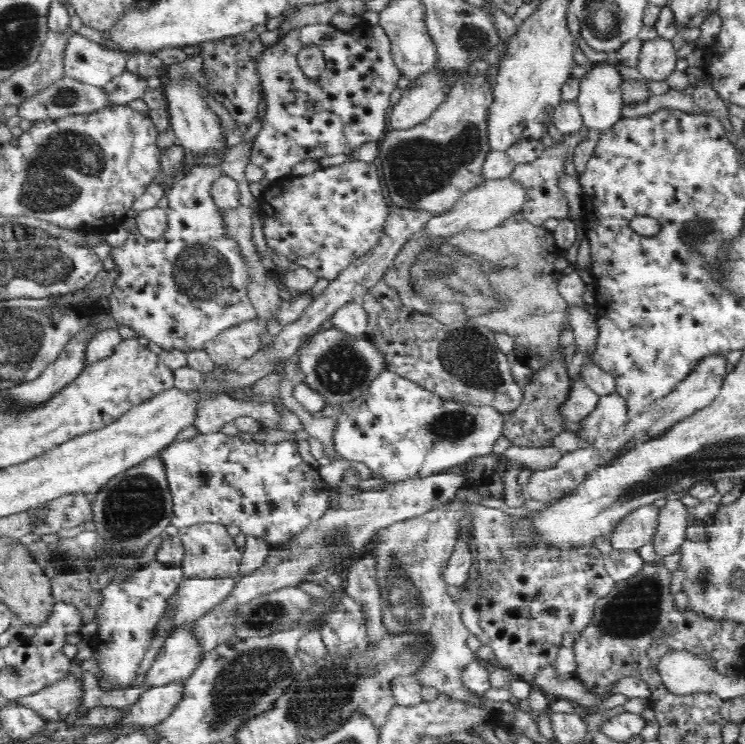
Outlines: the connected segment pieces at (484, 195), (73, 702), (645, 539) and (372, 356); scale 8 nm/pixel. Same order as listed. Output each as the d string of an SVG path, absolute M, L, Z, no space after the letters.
M504 177L502 179L485 181L466 195L460 198L454 208L443 215L435 215L425 225L430 237L450 237L461 232L461 229L488 230L504 224L505 220L512 218L515 214L524 212L527 203L527 185L520 184L515 177Z
M72 670L67 679L59 680L58 683L51 684L40 692L20 697L16 702L30 708L46 722L64 722L70 712L78 709L83 703L82 684L81 677Z
M648 504L622 518L608 534L612 548L616 551L637 551L652 543L659 525L660 510L654 504Z
M335 324L328 330L318 330L313 333L299 348L300 369L306 376L304 383L309 384L320 396L325 398L327 406L337 406L356 400L382 372L388 371L383 352L366 336L352 336Z

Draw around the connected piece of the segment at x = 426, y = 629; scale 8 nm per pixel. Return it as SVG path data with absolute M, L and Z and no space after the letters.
M456 498L453 503L448 508L430 510L421 516L380 528L372 539L372 554L376 586L384 602L386 632L392 635L412 632L425 638L429 650L416 670L422 686L435 688L452 699L468 702L476 694L464 686L460 676L476 657L468 647L470 631L461 619L461 605L448 594L449 584L444 578L445 568L459 538L459 521L463 518L461 510L465 504Z

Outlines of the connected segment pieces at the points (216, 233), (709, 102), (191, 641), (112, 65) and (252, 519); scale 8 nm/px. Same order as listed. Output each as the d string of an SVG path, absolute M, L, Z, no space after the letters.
M198 155L187 174L178 176L168 185L168 229L162 237L150 240L142 234L130 233L124 245L112 248L110 253L116 268L120 268L120 278L109 298L109 315L118 325L130 327L140 340L158 344L162 351L187 353L204 349L207 342L223 330L257 317L248 293L252 286L252 266L248 265L240 243L228 235L228 225L224 225L221 210L210 194L212 182L221 176L218 164L222 158L223 155L219 158Z
M698 78L694 84L696 88L690 95L670 89L664 94L650 97L646 102L624 105L622 119L644 116L644 114L656 112L665 107L697 115L712 115L718 119L721 116L729 118L727 103L717 90L707 86Z
M191 625L178 627L165 640L151 668L146 672L145 684L152 687L162 686L186 680L194 672L200 660L200 645L190 628Z
M80 33L70 38L64 55L64 77L102 87L126 70L127 56L108 50Z
M221 431L203 435L198 433L194 438L182 440L180 442L173 441L169 444L162 452L159 452L160 462L164 463L164 472L166 473L166 478L168 481L168 486L172 495L173 502L173 518L171 524L176 526L176 528L184 528L192 526L193 524L202 523L216 523L219 525L226 526L238 526L240 530L248 536L259 536L271 544L272 546L286 544L293 536L300 534L310 523L315 523L318 519L322 518L324 514L328 511L330 507L330 496L331 502L335 502L340 495L350 495L354 496L360 494L360 476L358 471L354 467L346 468L344 474L340 478L338 484L328 484L326 480L323 479L319 473L318 468L313 468L308 463L306 463L300 452L298 452L298 441L299 440L284 440L277 443L259 443L257 441L245 441L237 435L227 435Z

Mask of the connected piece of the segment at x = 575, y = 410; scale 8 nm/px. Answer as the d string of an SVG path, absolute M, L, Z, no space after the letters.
M579 378L575 385L571 385L568 398L562 403L563 418L580 423L596 408L600 397Z

